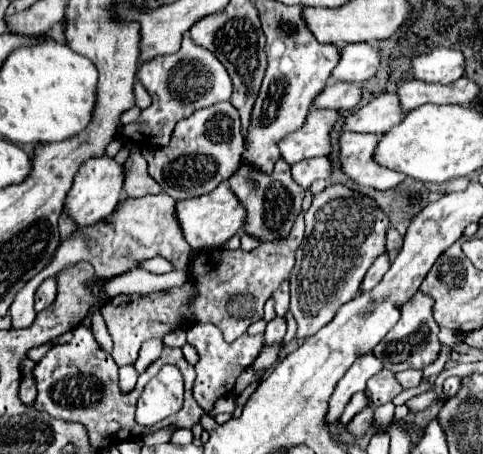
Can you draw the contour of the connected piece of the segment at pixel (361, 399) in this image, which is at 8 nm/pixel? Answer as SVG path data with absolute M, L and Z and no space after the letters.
M367 392L355 394L355 398L349 400L349 404L347 404L347 408L345 408L343 416L341 416L341 424L347 426L347 422L351 422L351 418L353 418L359 410L363 410L367 404L369 404L369 394L367 394Z

